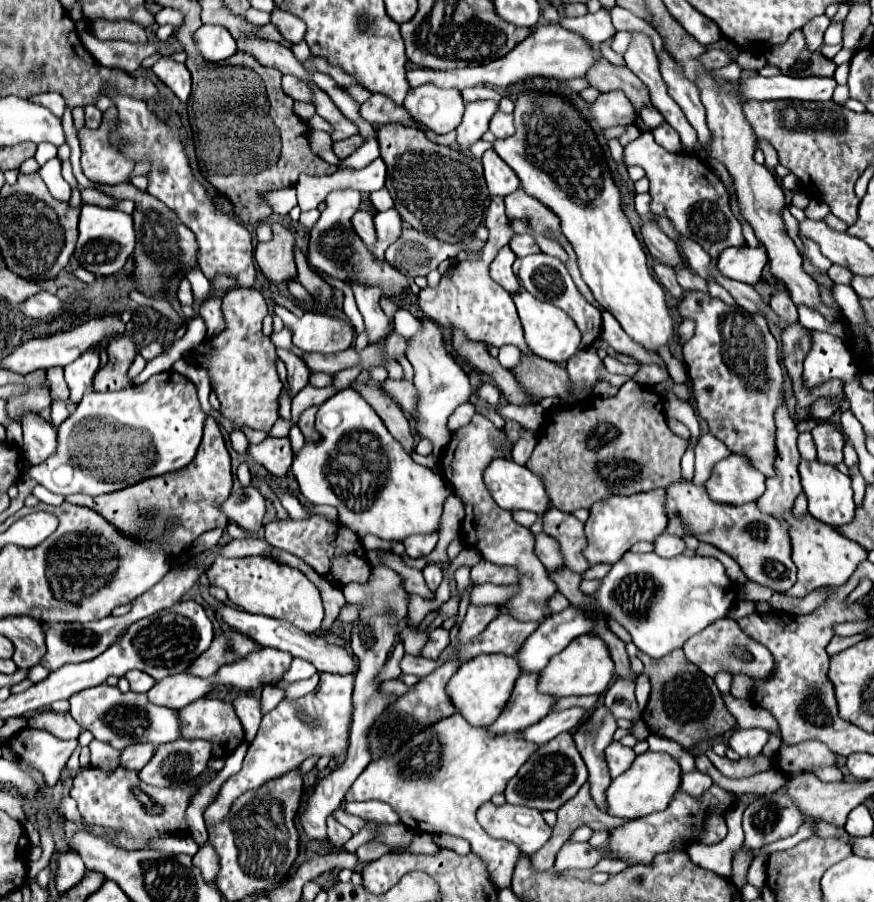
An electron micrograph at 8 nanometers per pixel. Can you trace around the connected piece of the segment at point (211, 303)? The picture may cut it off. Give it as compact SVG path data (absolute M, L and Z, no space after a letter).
M208 297L208 299L202 301L202 305L198 307L198 317L202 317L204 323L206 323L206 327L208 327L206 337L218 335L218 333L222 331L222 327L224 327L220 303L222 303L220 297Z

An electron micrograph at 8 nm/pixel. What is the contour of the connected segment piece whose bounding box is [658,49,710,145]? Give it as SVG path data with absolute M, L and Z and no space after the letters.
M664 49L662 57L658 57L658 63L670 97L674 97L674 101L684 111L688 123L698 131L700 145L708 145L710 129L706 125L706 109L698 97L698 89L694 89L694 81L686 81L686 77L678 73L678 65L674 65L674 59Z

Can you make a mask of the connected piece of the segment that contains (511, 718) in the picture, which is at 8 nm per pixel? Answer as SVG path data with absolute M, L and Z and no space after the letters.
M536 673L520 675L518 681L514 683L514 693L510 695L510 701L506 703L506 709L500 713L494 725L486 729L492 735L514 733L538 723L544 715L548 715L552 711L554 697L542 695L536 689L536 685L538 685Z

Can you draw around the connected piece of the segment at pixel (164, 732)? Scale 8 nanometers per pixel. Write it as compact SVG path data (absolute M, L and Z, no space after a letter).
M102 683L98 687L90 687L72 695L70 705L72 705L70 715L76 719L76 723L82 729L90 731L94 739L106 741L114 749L124 749L134 743L162 745L180 739L180 721L176 717L176 711L150 703L146 693L134 693L134 691L122 693L118 687Z

